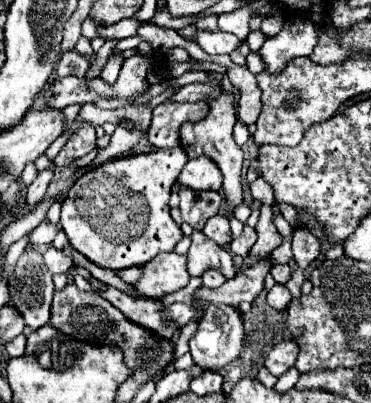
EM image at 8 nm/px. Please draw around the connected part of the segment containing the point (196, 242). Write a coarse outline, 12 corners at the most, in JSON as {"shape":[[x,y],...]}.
{"shape":[[192,232],[190,276],[220,268],[230,280],[236,272],[230,254]]}

